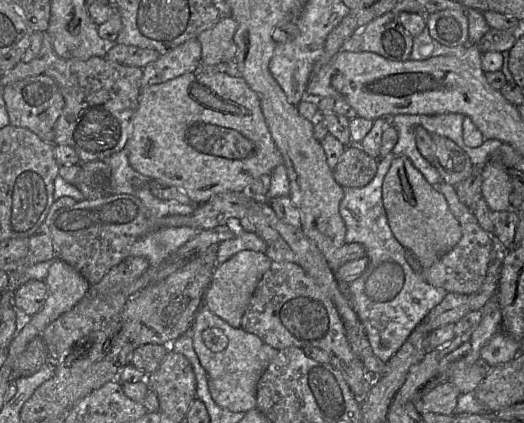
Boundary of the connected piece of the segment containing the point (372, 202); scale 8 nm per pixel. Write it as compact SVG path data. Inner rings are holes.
M387 153L374 160L374 169L370 181L361 188L341 187L338 205L339 214L345 225L345 243L359 243L364 247L367 264L364 270L345 287L350 304L363 325L365 335L374 355L386 363L401 347L413 329L420 323L427 311L440 302L446 292L423 282L406 259L405 248L393 236L386 218L381 198L381 185L390 163L395 156Z

